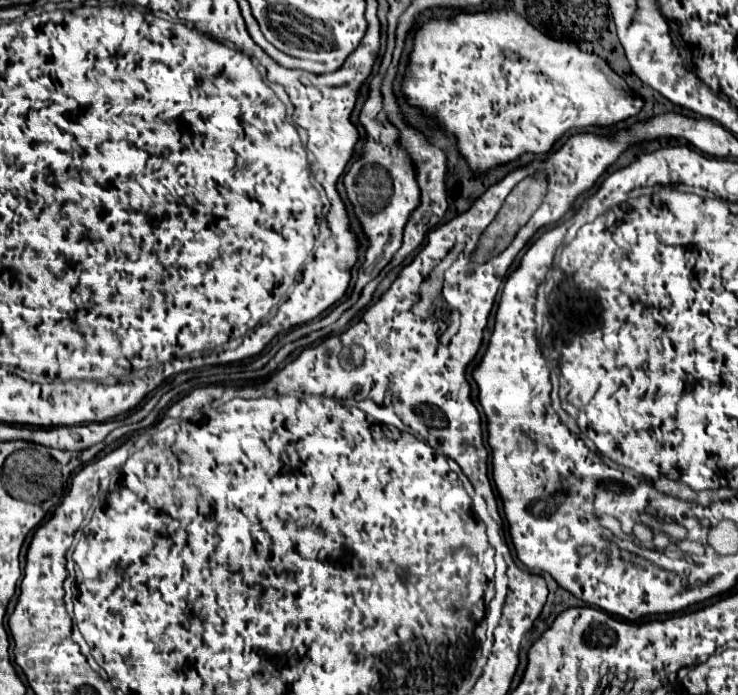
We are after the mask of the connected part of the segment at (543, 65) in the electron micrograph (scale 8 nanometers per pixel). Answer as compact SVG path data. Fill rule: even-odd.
M510 9L460 13L450 21L438 19L426 23L414 37L410 69L402 89L412 105L420 105L428 115L434 115L458 139L458 149L468 159L472 171L488 171L498 163L518 159L526 151L534 155L548 153L574 127L612 127L642 107L642 103L634 103L630 87L604 59L530 27L522 17L510 13Z

